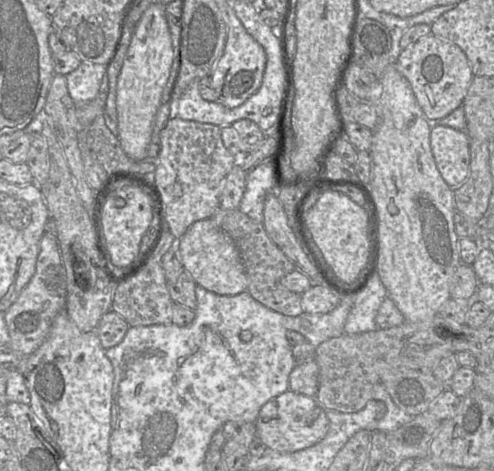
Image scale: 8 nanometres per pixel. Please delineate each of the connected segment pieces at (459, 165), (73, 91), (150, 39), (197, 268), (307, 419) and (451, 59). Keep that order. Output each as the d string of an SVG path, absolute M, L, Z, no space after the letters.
M432 125L430 147L436 167L452 189L464 184L469 175L470 139L466 132Z
M82 62L73 72L65 76L70 97L76 104L87 104L99 96L100 92L108 93L107 65Z
M152 4L144 11L134 28L116 86L116 135L123 151L134 160L143 160L147 157L154 119L161 105L173 58L174 50L166 18L166 4Z
M213 219L193 223L179 239L179 251L184 270L198 286L221 296L234 296L246 291L248 279L239 251Z
M290 390L264 404L254 424L257 436L267 449L279 453L293 453L309 448L320 442L329 429L326 411L315 398Z
M432 34L402 49L395 63L428 121L438 121L460 107L473 78L464 52L454 43Z

